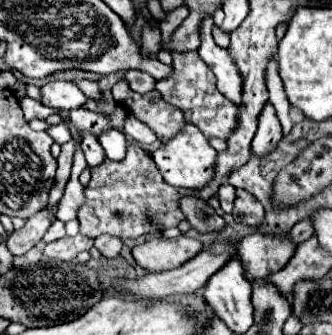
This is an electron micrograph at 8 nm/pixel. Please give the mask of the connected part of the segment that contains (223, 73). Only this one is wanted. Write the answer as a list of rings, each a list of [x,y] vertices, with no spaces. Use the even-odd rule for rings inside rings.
[[[205,17],[201,23],[201,47],[199,55],[201,59],[213,69],[217,77],[219,91],[231,99],[235,105],[241,105],[241,73],[237,73],[237,67],[233,65],[233,59],[229,57],[227,49],[221,49],[213,37],[211,37],[213,19]]]

